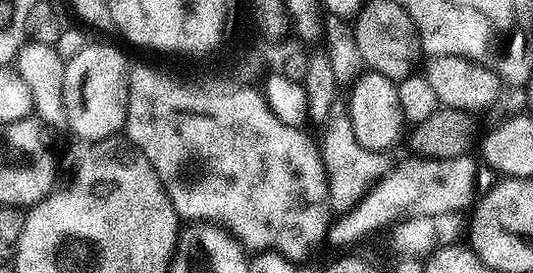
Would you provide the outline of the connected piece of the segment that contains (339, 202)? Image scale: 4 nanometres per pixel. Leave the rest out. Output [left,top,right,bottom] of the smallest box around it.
[318,102,394,213]

